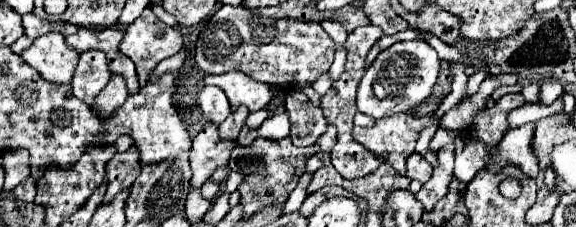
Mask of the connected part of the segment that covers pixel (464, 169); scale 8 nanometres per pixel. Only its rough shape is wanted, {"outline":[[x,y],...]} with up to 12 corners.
{"outline":[[531,124],[497,144],[457,132],[455,178],[467,184],[481,170],[517,166],[527,178],[531,154]]}

